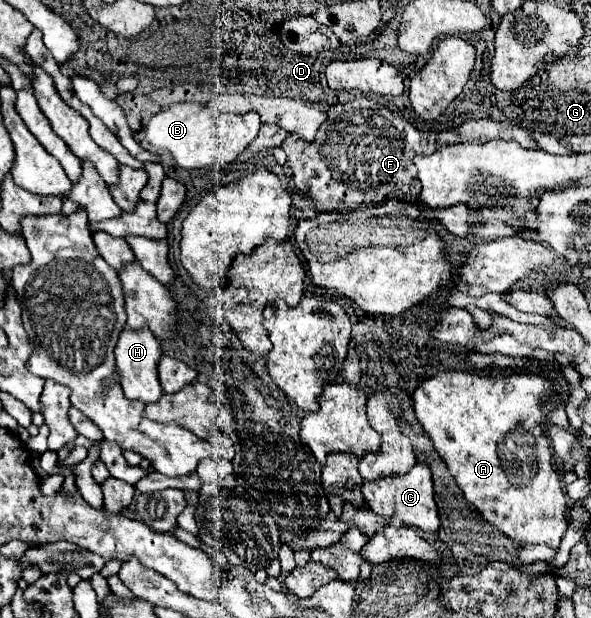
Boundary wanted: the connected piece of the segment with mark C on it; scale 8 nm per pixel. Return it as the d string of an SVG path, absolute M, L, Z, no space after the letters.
M417 463L407 475L403 477L385 477L379 479L375 483L363 483L361 487L365 505L375 511L377 515L385 517L385 519L399 519L403 525L409 527L417 527L421 531L427 533L435 533L439 531L439 513L437 513L437 505L433 499L433 481L431 481L431 471L425 463Z

